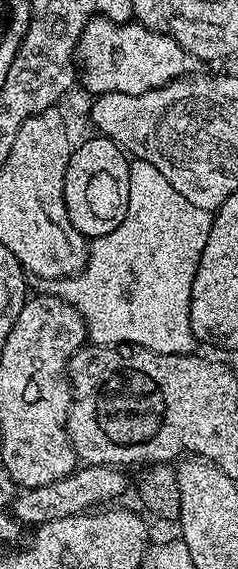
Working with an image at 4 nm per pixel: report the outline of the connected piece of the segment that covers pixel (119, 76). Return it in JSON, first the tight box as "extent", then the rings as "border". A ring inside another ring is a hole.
{"extent":[75,16,195,94],"border":[[[98,16],[90,20],[89,25],[83,30],[81,40],[77,44],[77,50],[75,53],[76,59],[79,61],[79,80],[85,88],[92,94],[100,94],[103,92],[118,92],[119,94],[143,94],[147,90],[155,90],[159,86],[169,84],[173,80],[177,80],[180,76],[190,75],[194,71],[193,64],[195,65],[195,58],[190,52],[183,46],[179,46],[179,42],[175,42],[172,36],[163,32],[152,32],[150,28],[144,28],[142,24],[136,22],[118,22],[115,20],[109,20],[106,16]]]}

